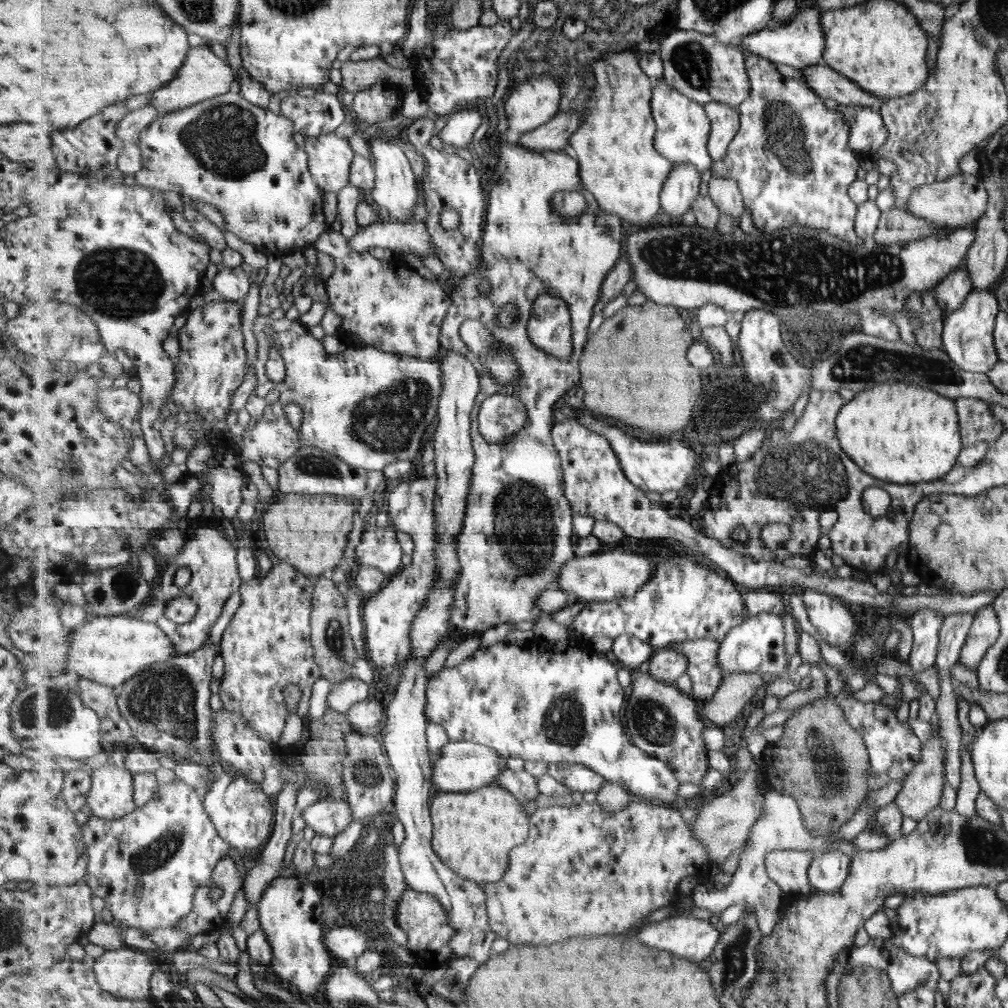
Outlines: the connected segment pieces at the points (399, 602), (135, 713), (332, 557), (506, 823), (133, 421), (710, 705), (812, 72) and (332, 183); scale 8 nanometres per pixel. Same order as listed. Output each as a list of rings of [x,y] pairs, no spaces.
[[[436,474],[429,478],[421,475],[413,482],[403,479],[399,486],[389,492],[388,516],[395,529],[410,535],[414,548],[411,564],[404,566],[379,592],[370,595],[364,604],[362,621],[364,644],[368,648],[368,660],[372,666],[395,666],[399,662],[406,661],[413,651],[411,625],[429,598],[433,582],[437,581],[437,516],[435,516],[437,482]]]
[[[209,640],[197,652],[171,657],[171,660],[147,667],[127,681],[124,684],[125,688],[119,694],[119,710],[129,722],[129,726],[133,728],[135,739],[146,750],[159,754],[165,752],[177,761],[207,766],[211,772],[215,771],[217,776],[220,769],[215,739],[213,739],[215,721],[213,721],[213,711],[209,702],[211,702],[213,662],[215,656],[219,654],[220,644],[215,646]]]
[[[276,494],[262,518],[270,550],[307,578],[326,576],[343,564],[357,507],[353,498],[333,494]]]
[[[497,784],[485,785],[480,789],[460,793],[434,793],[430,812],[434,825],[432,846],[437,855],[457,875],[482,886],[491,882],[500,882],[509,867],[510,853],[530,836],[530,822],[525,808],[509,790]]]
[[[108,387],[105,390],[100,390],[98,404],[100,404],[100,410],[107,417],[122,423],[131,433],[132,445],[128,454],[128,462],[131,462],[133,452],[149,452],[141,424],[142,401],[140,394],[135,394],[126,387]]]
[[[739,672],[733,676],[725,676],[717,694],[713,698],[702,702],[701,713],[709,720],[710,725],[722,728],[731,724],[747,702],[755,698],[757,690],[763,686],[763,672]]]
[[[826,64],[808,66],[802,69],[802,72],[807,86],[819,98],[830,98],[843,105],[875,108],[884,102],[877,94],[867,92],[857,82],[839,74]]]
[[[328,133],[319,137],[305,138],[305,150],[309,155],[309,166],[313,178],[325,192],[338,192],[350,183],[351,165],[355,158],[355,152],[351,148],[351,139],[341,138],[334,133]]]

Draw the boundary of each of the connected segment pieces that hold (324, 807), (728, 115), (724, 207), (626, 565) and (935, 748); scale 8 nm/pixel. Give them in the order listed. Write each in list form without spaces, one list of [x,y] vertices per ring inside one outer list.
[[[346,795],[339,800],[323,797],[305,808],[304,812],[300,812],[300,816],[306,826],[311,827],[316,834],[333,838],[347,830],[347,826],[353,820]]]
[[[713,101],[705,105],[705,110],[712,122],[709,137],[709,154],[718,166],[729,152],[731,141],[741,129],[740,111],[724,102]]]
[[[709,176],[709,193],[721,212],[729,214],[737,224],[745,212],[744,196],[737,180],[729,177]]]
[[[619,547],[603,548],[597,554],[586,557],[573,557],[561,567],[559,589],[567,592],[573,602],[612,601],[619,597],[634,597],[645,582],[655,573],[655,562],[644,555],[627,554]]]
[[[935,722],[933,735],[925,742],[925,745],[921,745],[921,760],[917,761],[912,772],[909,772],[908,776],[902,780],[901,790],[893,798],[893,803],[902,812],[902,816],[909,817],[915,822],[924,818],[932,809],[939,807],[939,798],[943,794],[943,760],[945,760],[945,751],[943,751],[943,743],[939,739],[937,728],[938,722]]]

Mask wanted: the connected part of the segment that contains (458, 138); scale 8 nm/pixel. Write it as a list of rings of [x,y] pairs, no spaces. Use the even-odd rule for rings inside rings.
[[[479,108],[453,113],[437,136],[442,142],[453,147],[469,147],[471,138],[483,124],[483,119]]]

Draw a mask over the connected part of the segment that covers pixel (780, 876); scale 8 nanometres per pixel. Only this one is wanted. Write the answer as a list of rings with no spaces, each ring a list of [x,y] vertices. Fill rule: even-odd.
[[[777,850],[767,856],[768,876],[789,897],[805,898],[813,892],[808,873],[817,854],[805,850]]]

